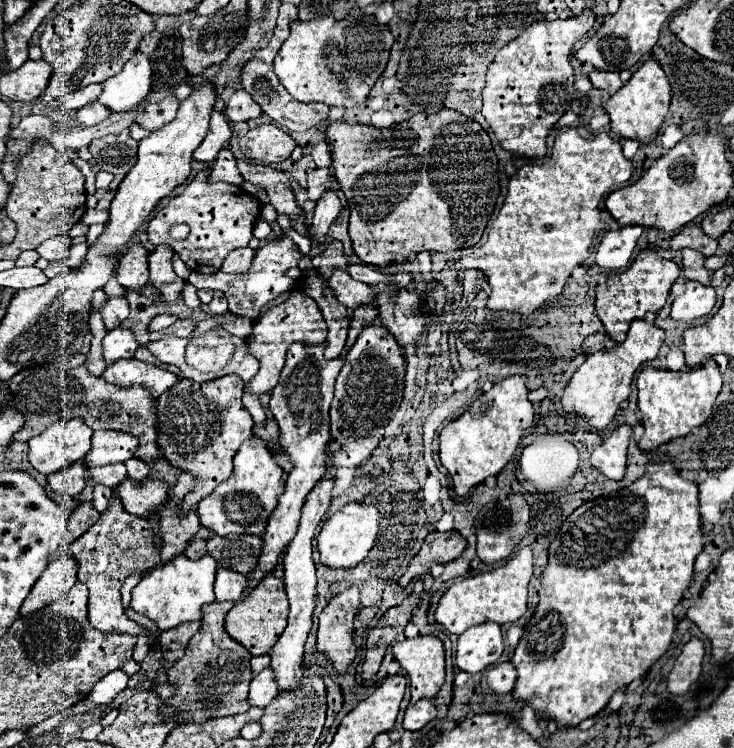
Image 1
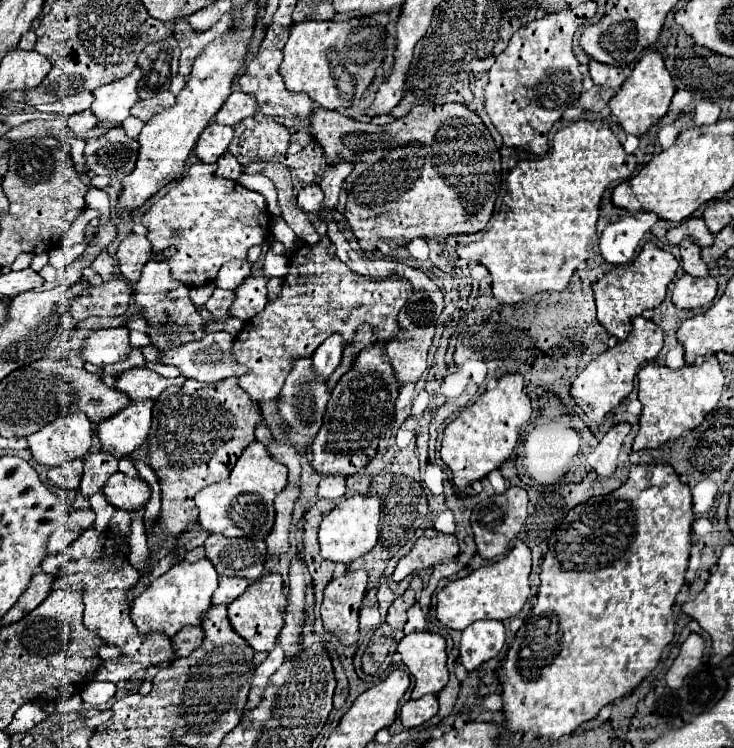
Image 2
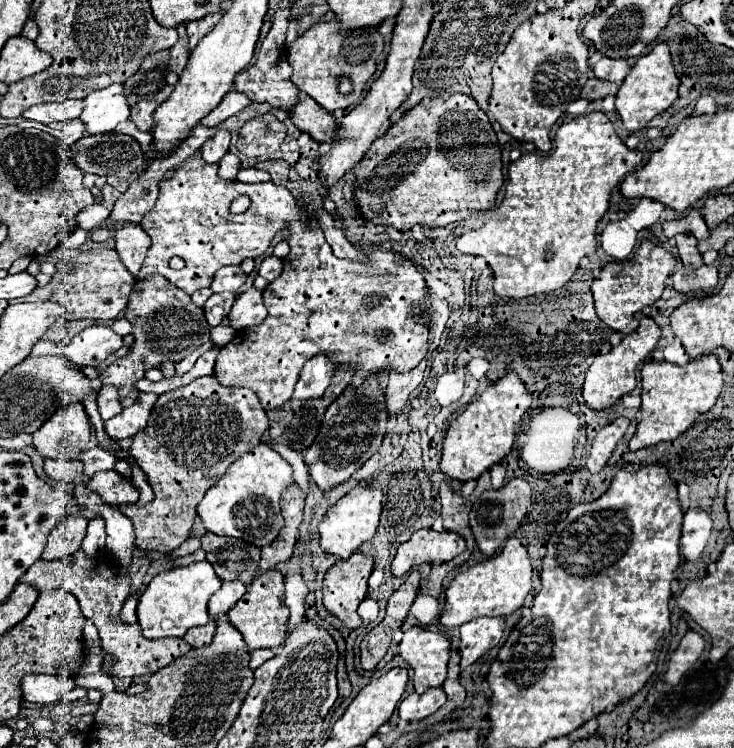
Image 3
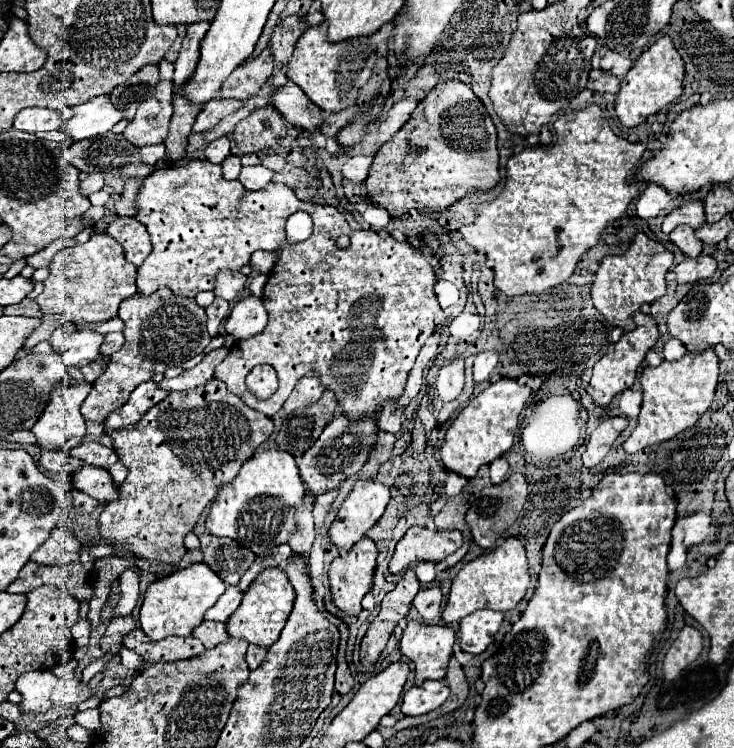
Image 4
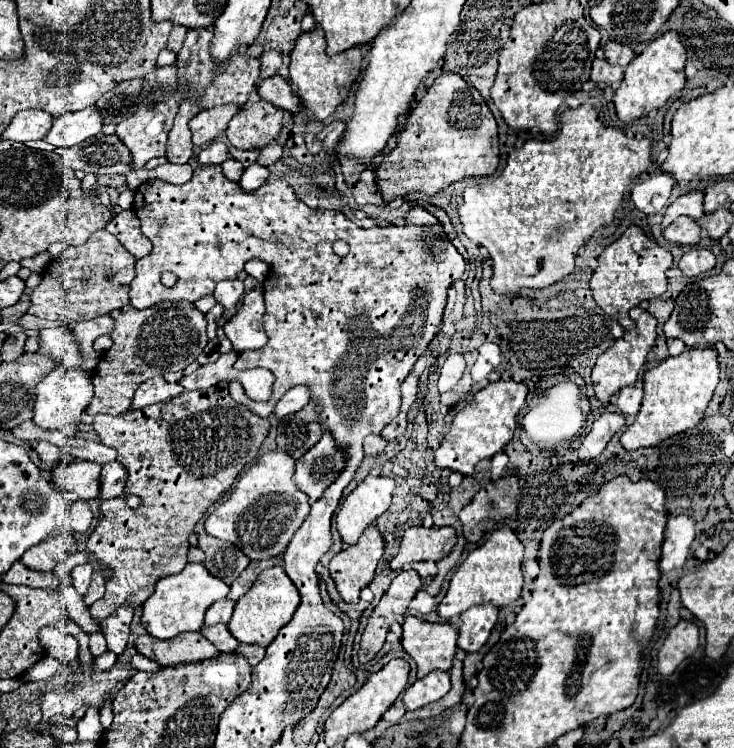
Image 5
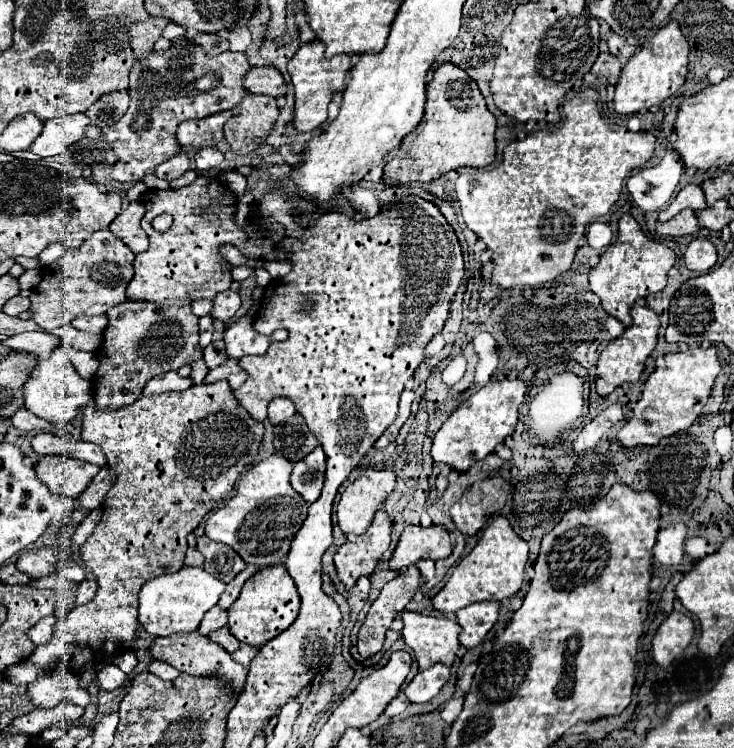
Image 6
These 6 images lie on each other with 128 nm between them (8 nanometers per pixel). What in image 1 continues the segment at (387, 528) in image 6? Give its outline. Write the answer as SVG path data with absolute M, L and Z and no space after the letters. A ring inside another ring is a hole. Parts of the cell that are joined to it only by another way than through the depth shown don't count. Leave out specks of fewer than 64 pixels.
M350 586L336 594L320 614L318 644L320 652L326 652L338 672L346 672L348 664L356 656L354 646L354 620L360 610L360 588Z

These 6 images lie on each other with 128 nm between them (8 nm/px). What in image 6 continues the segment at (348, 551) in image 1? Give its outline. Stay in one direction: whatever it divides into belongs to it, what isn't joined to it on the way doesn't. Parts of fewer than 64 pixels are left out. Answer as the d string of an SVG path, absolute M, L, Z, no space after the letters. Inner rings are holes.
M364 468L360 478L356 478L340 496L336 518L344 534L364 534L374 520L378 506L394 490L396 474L392 470Z

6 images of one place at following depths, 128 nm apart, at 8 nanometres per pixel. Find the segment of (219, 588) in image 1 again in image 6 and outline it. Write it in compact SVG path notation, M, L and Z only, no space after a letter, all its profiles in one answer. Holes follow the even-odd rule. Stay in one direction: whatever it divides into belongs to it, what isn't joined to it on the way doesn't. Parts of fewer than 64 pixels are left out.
M214 606L214 608L210 608L210 610L206 612L204 620L200 622L200 628L198 628L198 632L200 632L200 634L204 634L204 636L208 636L210 632L214 632L214 630L218 630L218 628L226 626L226 624L228 624L226 610L222 610L222 608Z

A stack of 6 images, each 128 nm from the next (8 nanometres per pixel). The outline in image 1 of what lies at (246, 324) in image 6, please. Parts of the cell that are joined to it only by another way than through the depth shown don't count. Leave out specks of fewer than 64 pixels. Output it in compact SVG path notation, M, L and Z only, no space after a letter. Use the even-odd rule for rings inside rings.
M272 238L266 246L262 246L254 260L252 260L252 266L248 272L244 272L242 276L232 276L232 274L224 274L224 272L214 272L214 274L198 274L198 272L192 272L188 282L196 288L210 288L210 290L220 290L226 294L226 300L228 300L228 308L232 314L236 316L244 316L244 318L258 318L260 310L264 308L266 302L278 298L282 292L288 292L292 286L294 286L294 280L288 278L284 272L292 266L298 266L302 254L298 252L298 248L292 244L290 238Z

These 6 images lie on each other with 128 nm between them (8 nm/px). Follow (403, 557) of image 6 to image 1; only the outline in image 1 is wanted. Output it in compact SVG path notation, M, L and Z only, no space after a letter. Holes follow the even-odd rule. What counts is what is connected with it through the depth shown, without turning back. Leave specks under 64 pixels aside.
M452 530L452 532L430 532L420 548L420 552L410 560L406 574L402 574L402 578L398 580L398 584L402 588L408 586L408 582L420 574L430 572L430 568L434 564L442 564L442 562L450 562L456 560L462 550L466 546L466 540L460 532Z

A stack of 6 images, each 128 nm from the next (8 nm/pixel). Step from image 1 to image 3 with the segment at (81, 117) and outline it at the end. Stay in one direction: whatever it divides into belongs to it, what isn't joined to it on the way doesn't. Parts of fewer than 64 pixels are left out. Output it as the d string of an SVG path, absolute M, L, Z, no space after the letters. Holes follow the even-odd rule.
M70 120L70 122L56 122L52 126L44 126L46 132L50 132L52 136L56 136L62 144L72 146L76 140L80 140L86 132L84 132L84 124L80 124L80 120Z

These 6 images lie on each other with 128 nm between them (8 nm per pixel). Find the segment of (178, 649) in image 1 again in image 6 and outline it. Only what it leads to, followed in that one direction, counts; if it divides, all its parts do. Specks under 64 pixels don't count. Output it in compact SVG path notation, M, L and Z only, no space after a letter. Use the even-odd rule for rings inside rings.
M224 626L224 628L220 628L220 630L216 630L216 632L210 632L208 634L208 638L210 640L214 640L214 642L218 642L226 652L236 652L238 648L240 648L240 642L230 634L230 630L228 630L228 626Z

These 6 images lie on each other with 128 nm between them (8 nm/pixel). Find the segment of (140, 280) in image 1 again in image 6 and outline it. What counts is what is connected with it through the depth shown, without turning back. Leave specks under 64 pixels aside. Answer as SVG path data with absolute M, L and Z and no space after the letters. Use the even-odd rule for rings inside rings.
M140 200L130 202L128 208L126 208L122 214L118 214L118 216L112 220L112 224L110 224L110 230L112 230L134 254L138 254L138 252L142 252L142 250L148 248L148 236L146 236L146 232L144 232L142 226L140 226L140 220L142 220L144 212L146 212L146 210L144 210L144 204L142 204Z

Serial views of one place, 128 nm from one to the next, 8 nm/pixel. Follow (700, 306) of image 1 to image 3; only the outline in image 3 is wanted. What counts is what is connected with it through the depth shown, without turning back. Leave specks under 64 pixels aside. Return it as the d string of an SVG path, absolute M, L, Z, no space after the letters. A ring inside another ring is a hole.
M682 266L678 272L672 274L674 288L678 292L696 292L696 290L712 290L718 284L718 270L716 266Z

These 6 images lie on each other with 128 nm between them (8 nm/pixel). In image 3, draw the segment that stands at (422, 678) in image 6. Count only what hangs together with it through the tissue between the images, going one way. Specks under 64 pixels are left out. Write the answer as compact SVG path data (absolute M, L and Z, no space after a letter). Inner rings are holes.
M428 688L424 694L410 694L400 702L400 718L406 722L422 720L434 714L446 702L446 692L442 688Z

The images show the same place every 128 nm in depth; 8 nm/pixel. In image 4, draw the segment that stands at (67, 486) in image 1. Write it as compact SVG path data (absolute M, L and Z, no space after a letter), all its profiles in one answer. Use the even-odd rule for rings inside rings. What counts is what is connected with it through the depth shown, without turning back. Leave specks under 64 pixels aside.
M42 450L40 464L42 464L46 470L54 472L54 474L68 474L68 476L82 466L80 460L68 456L68 454L60 452L60 450Z

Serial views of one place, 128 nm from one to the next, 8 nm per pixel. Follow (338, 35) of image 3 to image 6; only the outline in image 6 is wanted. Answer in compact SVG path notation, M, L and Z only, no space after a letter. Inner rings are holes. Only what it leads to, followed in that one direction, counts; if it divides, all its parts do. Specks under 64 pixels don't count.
M314 40L310 44L302 44L298 52L288 62L288 74L294 84L294 118L292 126L298 132L312 132L320 128L328 118L328 104L332 100L332 94L338 90L344 90L346 86L346 74L352 68L352 58L348 54L324 58L324 44L320 40Z

